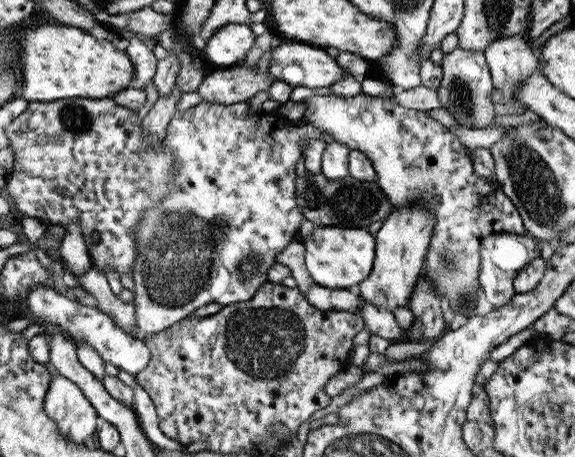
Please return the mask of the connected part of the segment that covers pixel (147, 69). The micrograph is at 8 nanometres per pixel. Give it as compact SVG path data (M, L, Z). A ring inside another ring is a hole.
M132 34L128 40L130 44L126 51L131 56L132 65L135 66L135 79L132 79L129 86L144 91L146 83L153 81L156 75L158 60L152 52L153 47L150 41L135 34Z

